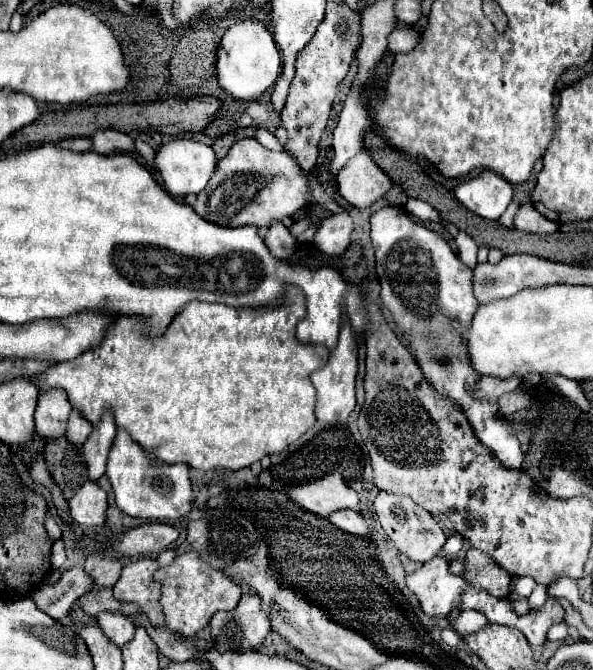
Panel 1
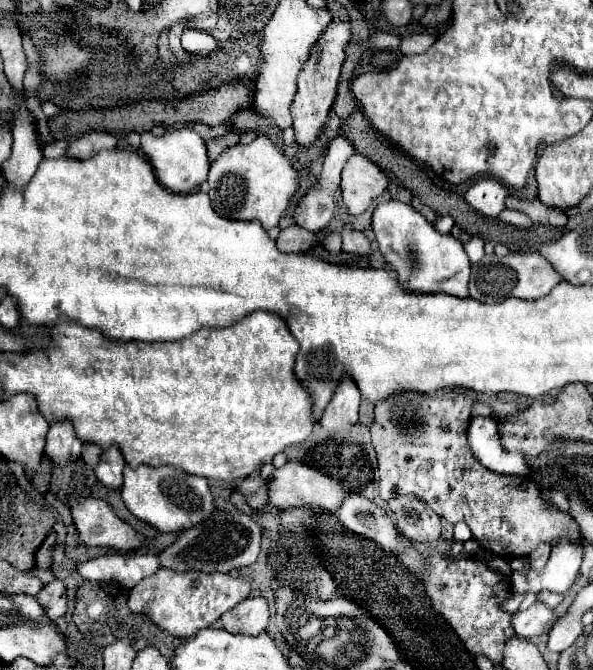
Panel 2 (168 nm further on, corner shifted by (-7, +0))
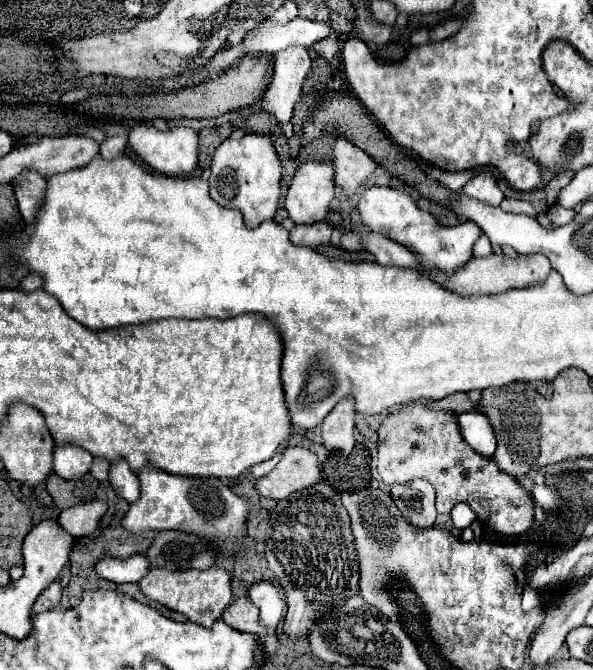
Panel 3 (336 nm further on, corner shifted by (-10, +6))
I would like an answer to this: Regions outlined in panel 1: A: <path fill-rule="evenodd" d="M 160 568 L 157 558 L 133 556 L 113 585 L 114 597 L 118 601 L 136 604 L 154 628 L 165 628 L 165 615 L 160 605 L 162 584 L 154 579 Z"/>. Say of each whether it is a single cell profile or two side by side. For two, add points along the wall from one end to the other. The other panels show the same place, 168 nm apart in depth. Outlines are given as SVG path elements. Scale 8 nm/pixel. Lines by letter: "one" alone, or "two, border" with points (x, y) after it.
A: one

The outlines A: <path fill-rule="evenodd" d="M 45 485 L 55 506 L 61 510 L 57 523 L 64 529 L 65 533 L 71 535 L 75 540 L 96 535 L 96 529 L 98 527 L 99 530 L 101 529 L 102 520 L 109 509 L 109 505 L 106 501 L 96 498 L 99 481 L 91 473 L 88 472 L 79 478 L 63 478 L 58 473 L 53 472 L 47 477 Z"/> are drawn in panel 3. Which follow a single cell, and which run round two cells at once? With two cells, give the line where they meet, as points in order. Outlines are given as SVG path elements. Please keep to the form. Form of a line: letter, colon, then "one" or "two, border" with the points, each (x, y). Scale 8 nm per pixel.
A: two, border (95, 498), (73, 504), (61, 510)

